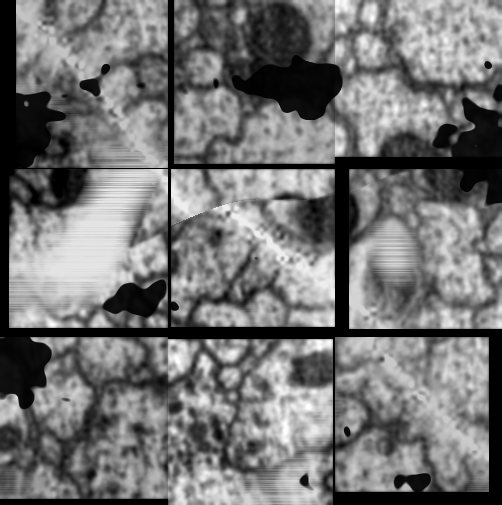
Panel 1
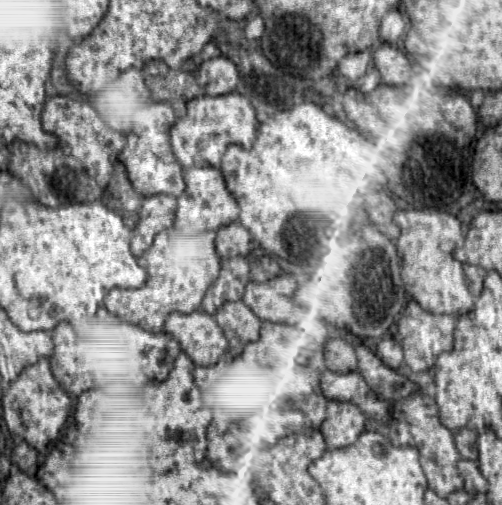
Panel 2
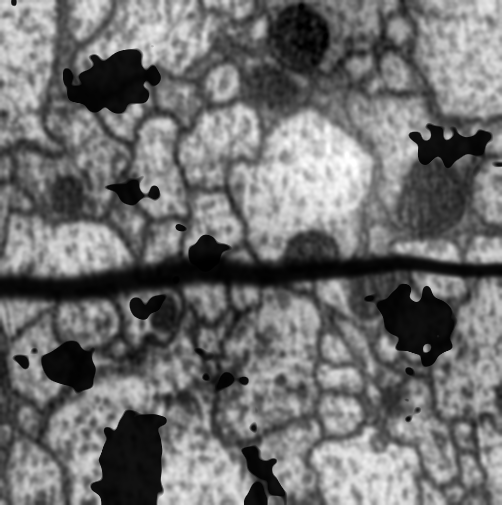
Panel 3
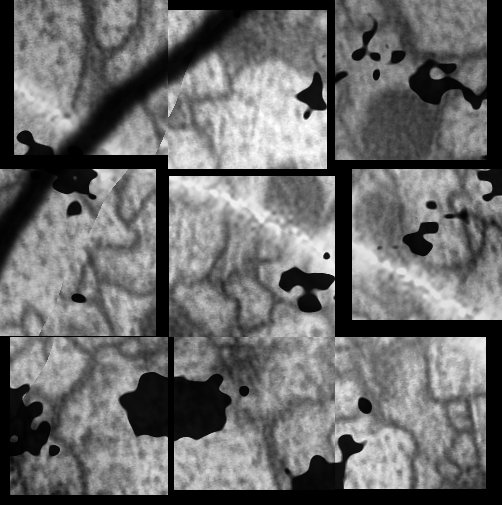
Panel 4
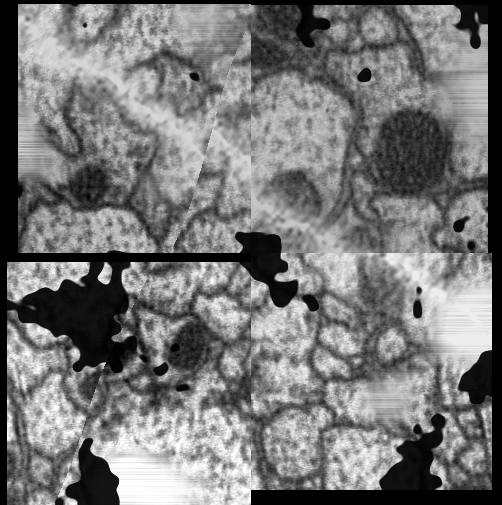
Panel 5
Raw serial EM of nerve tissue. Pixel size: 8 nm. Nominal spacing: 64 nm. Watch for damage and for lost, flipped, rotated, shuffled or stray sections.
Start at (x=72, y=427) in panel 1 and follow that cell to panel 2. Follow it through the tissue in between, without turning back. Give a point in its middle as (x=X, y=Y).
(x=36, y=408)

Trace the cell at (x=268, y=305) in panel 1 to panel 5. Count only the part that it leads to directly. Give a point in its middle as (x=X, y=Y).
(x=253, y=286)

